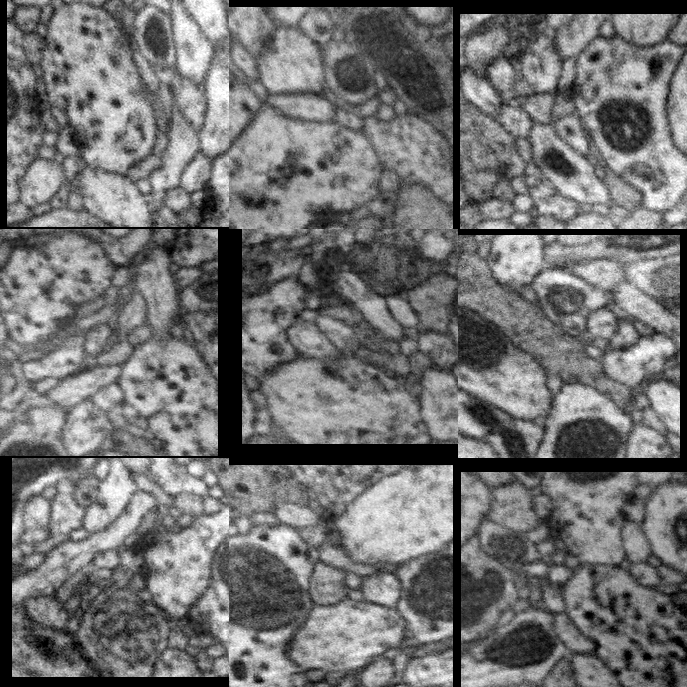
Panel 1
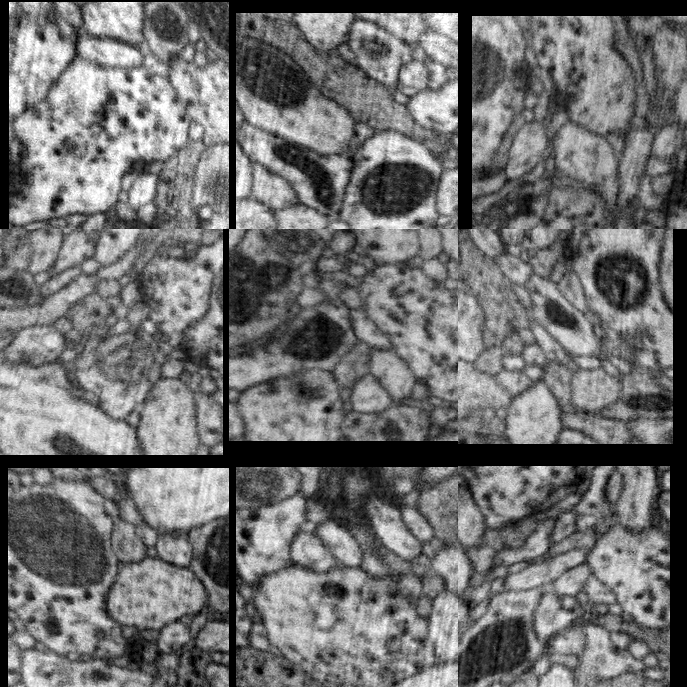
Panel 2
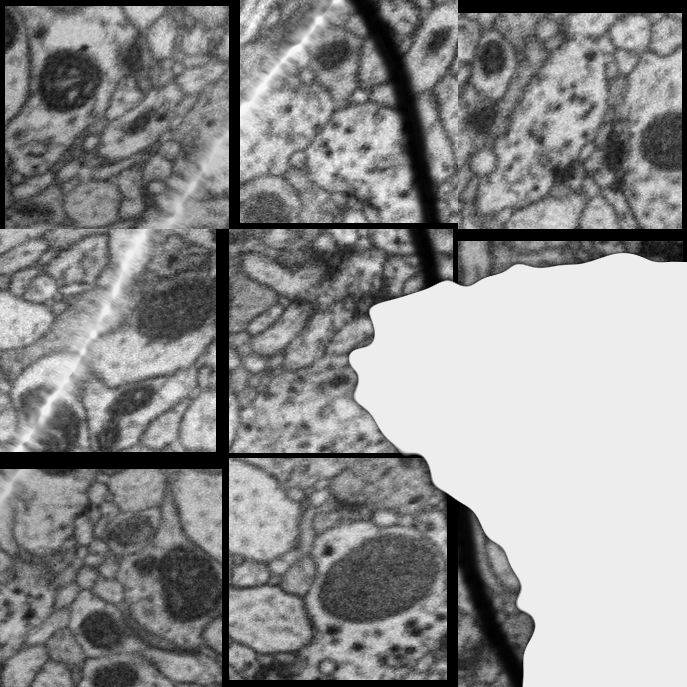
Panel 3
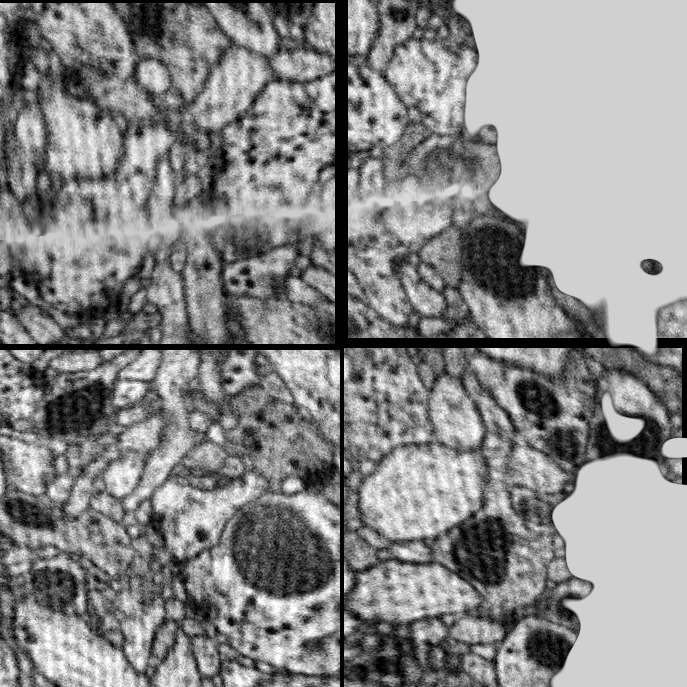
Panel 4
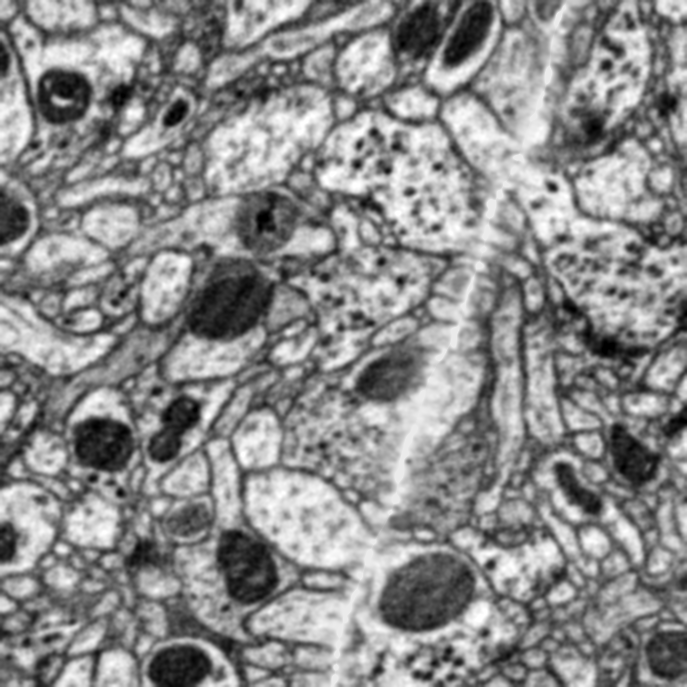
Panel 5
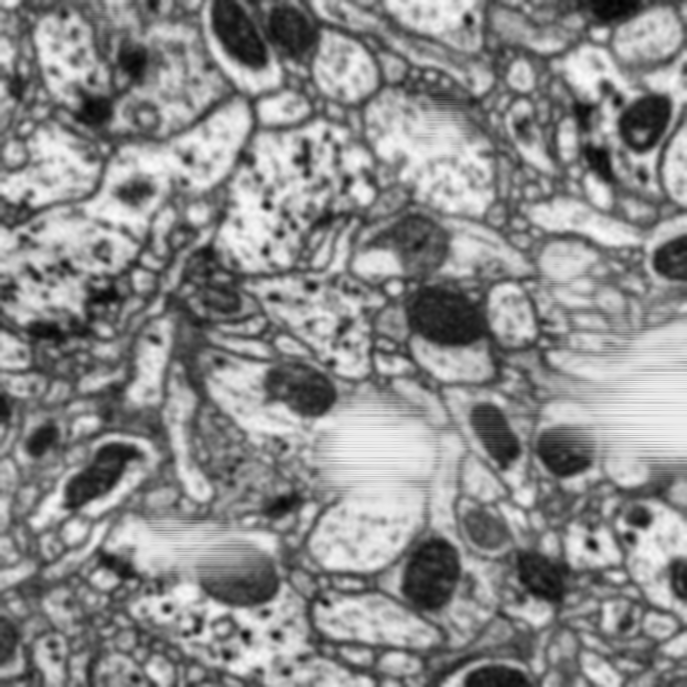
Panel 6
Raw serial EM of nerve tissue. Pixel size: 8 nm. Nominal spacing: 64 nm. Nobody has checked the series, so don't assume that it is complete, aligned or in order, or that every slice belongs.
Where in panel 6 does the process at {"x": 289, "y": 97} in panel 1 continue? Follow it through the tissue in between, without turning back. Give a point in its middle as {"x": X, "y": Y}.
{"x": 288, "y": 107}

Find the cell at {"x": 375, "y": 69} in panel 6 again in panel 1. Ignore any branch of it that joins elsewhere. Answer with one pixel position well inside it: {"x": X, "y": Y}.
{"x": 293, "y": 63}

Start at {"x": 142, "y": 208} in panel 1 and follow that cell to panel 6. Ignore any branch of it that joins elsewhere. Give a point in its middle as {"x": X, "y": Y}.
{"x": 62, "y": 167}

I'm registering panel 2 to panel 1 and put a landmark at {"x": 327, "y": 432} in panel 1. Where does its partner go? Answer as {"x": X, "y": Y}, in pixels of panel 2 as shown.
{"x": 327, "y": 651}

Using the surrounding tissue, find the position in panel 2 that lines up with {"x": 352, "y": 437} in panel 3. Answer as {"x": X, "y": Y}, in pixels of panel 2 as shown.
{"x": 313, "y": 646}

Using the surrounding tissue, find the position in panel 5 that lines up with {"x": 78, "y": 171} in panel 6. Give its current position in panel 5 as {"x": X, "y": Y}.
{"x": 601, "y": 187}

